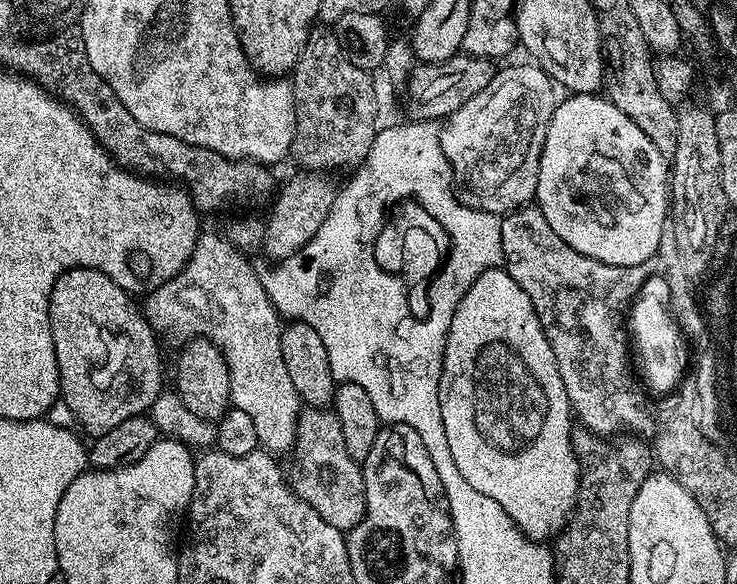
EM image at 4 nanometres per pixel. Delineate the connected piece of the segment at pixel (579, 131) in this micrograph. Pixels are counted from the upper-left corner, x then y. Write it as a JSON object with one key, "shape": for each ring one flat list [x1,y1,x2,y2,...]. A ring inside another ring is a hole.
{"shape":[[572,94,567,98,569,100,561,99,557,103,546,132,546,142,538,170,535,203,542,210,542,214,546,214,546,222,550,222,554,234,558,234,558,238,562,238,562,242,566,242,566,246,574,246,574,250,578,250,578,254,586,254,586,258,594,258,598,262,606,262,610,266,619,268,633,268,639,264,647,264,659,253,662,230,670,220,669,161,654,146,654,142,650,142,650,138,646,138,646,134,642,134,642,130,638,130,638,126,634,126,634,122,630,122,630,118,626,118,626,114,622,114,622,110,618,110,618,106,614,106,611,100,603,95]]}

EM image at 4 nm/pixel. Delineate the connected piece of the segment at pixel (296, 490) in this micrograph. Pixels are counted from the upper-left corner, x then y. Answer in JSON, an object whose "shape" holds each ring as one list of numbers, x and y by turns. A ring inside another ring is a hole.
{"shape":[[305,407,296,421,296,443,292,445,288,468,286,464,286,483,292,489,296,499,309,504,330,526,347,534,364,517,366,494,364,493,364,474,361,465,346,451,346,441,342,438,342,426,338,426,338,418,331,407]]}

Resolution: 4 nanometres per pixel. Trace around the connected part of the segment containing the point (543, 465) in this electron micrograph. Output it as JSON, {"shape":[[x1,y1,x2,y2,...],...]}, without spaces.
{"shape":[[503,267,487,268,472,283,470,290,466,290,462,302,456,308,444,347,440,405,443,425,446,426,446,438,450,442,450,452,454,454,454,464,458,466,458,470,462,470,462,476,470,482,470,486,474,486,480,494,486,494,486,498,494,498,494,502,498,502,498,506,502,506,502,510,510,514,510,518,528,539,537,542,551,541,568,523,576,507,576,496,580,493,580,460,576,456,576,451,572,449,574,413,572,404,568,401,566,386,562,382,562,374,558,374,558,362,554,358,554,350,550,350,550,342,538,322,538,314,526,290,522,290,522,286,518,286,518,282,514,282,514,278,510,278,510,274]]}

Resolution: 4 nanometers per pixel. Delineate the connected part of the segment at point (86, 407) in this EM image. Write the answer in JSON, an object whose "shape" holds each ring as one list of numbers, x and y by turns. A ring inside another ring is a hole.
{"shape":[[71,268,66,270,56,279,54,290,50,294,48,321,50,322,50,330,54,338,54,354,58,362,62,403,72,412,75,423,77,425,80,423,89,432,89,437,92,438,114,430,114,426,118,426,118,422,126,422,126,418,145,415,162,391,162,385,160,385,160,348,156,345,158,336,152,325,148,323,148,319,144,317,144,313,138,307,138,304,135,304,132,300,135,299,125,292,124,289,119,288,106,273,97,268]]}

